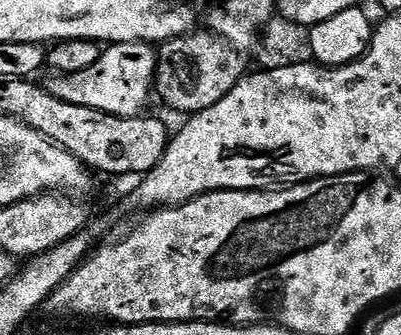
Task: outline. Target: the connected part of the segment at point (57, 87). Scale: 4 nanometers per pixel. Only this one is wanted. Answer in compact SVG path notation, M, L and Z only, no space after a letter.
M139 43L139 44L111 44L108 45L102 51L101 57L99 58L99 62L95 62L95 66L87 66L87 70L79 70L79 74L71 74L70 76L58 76L54 75L52 77L53 81L47 84L49 89L49 93L51 93L55 98L59 98L63 102L71 102L75 106L87 106L91 110L99 110L100 112L106 112L107 114L111 114L112 116L140 116L142 113L146 111L145 108L149 104L149 99L152 101L155 96L155 81L157 78L157 58L159 52L154 45L147 43Z

